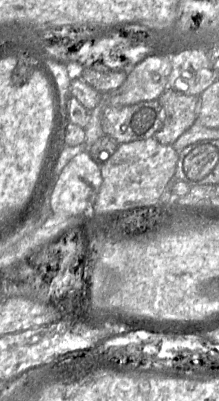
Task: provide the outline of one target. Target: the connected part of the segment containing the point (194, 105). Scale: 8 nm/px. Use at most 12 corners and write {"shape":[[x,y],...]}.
{"shape":[[167,88],[157,99],[163,125],[172,145],[198,116],[198,97]]}

